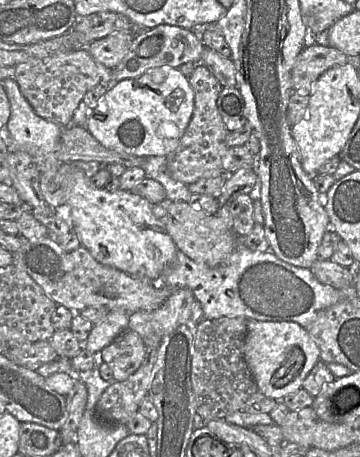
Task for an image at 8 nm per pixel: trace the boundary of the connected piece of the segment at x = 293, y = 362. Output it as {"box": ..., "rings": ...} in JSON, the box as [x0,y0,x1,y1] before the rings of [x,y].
{"box":[244,320,320,401],"rings":[[[246,320],[244,359],[259,388],[276,401],[302,387],[302,382],[320,359],[320,350],[308,330],[291,321]]]}

